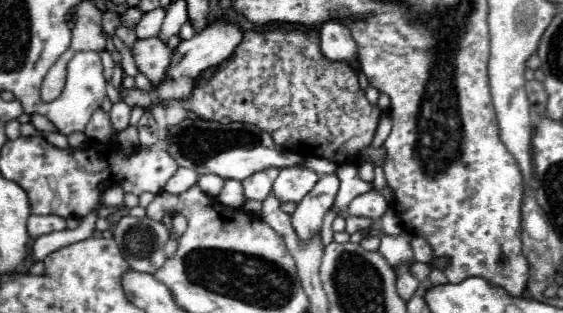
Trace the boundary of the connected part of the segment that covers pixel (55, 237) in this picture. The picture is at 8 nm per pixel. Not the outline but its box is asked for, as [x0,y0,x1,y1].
[32,214,90,260]

